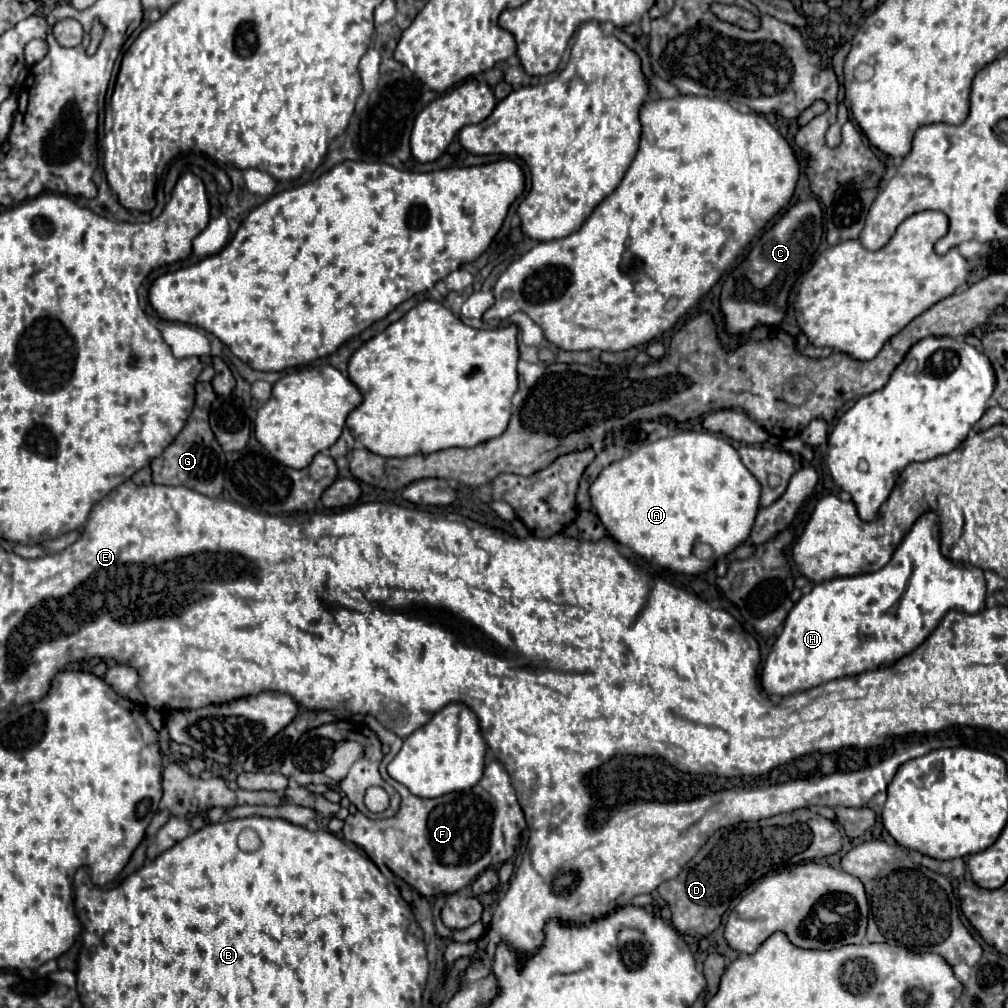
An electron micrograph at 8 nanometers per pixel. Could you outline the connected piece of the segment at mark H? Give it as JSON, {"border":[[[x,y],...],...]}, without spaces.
{"border":[[[924,513],[904,541],[894,551],[890,563],[874,573],[864,573],[856,577],[838,577],[818,583],[808,595],[804,595],[788,613],[784,629],[778,635],[766,663],[762,669],[762,689],[772,695],[790,695],[816,687],[820,683],[850,677],[856,673],[878,669],[880,665],[890,665],[900,657],[912,653],[916,645],[922,645],[940,623],[946,611],[956,609],[964,613],[980,613],[986,607],[986,579],[978,567],[958,565],[948,561],[940,553],[940,527],[938,515]]]}

